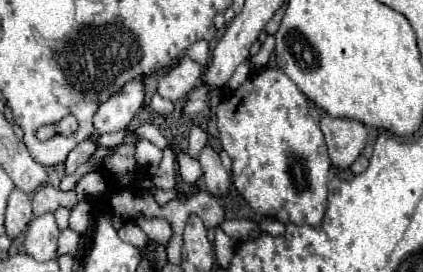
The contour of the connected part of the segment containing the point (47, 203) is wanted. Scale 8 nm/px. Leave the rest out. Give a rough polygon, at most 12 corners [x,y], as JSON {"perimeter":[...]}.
{"perimeter":[[40,186],[32,196],[36,216],[78,204],[74,190]]}

